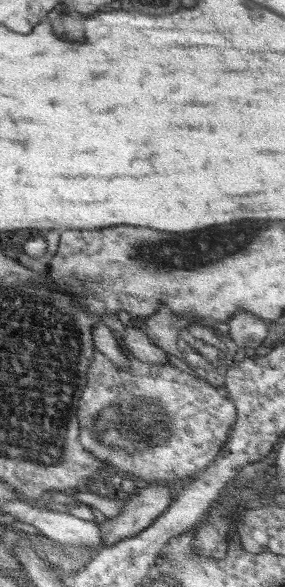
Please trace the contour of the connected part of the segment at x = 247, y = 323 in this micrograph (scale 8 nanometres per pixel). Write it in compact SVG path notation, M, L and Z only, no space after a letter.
M237 311L226 323L229 325L229 337L239 348L252 353L264 342L268 331L267 320L260 319L249 311Z

